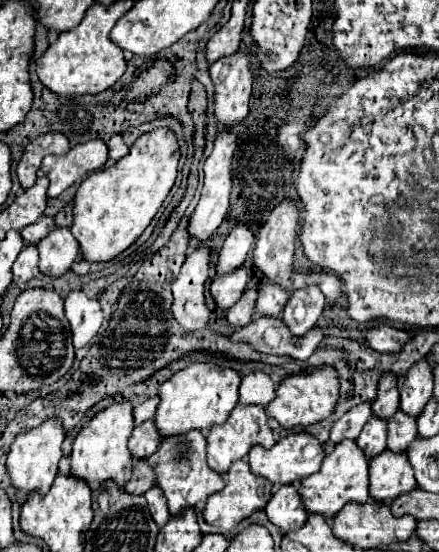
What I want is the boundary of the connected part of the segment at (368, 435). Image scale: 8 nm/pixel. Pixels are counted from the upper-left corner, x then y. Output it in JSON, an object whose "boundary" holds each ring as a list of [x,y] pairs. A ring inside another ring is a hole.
{"boundary":[[[376,415],[370,417],[356,443],[364,449],[366,457],[382,453],[386,449],[386,419],[378,419]]]}

